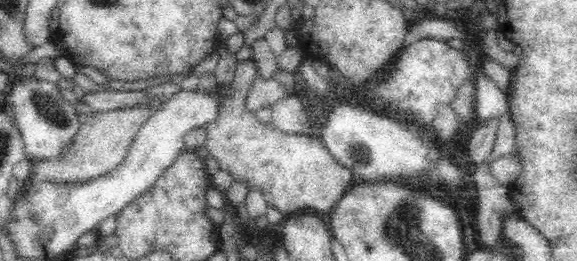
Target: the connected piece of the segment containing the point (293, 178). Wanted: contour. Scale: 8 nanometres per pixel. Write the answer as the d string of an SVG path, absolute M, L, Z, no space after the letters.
M253 61L238 65L235 77L236 84L233 85L235 101L227 101L219 121L207 123L205 126L208 134L206 149L213 159L218 161L220 169L231 173L237 180L247 178L251 181L251 187L261 189L265 199L275 203L283 215L311 210L325 216L337 199L341 197L341 194L358 181L358 175L353 168L337 163L336 159L327 154L325 148L319 143L319 139L299 133L285 133L273 128L269 123L260 123L253 113L249 113L244 97L256 75L257 71Z

